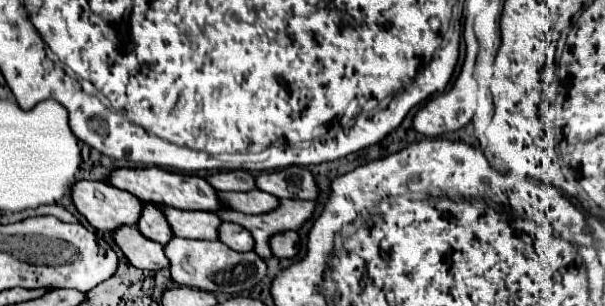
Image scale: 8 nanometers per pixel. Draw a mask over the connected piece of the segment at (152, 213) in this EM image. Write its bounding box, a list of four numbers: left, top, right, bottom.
[136,203,174,245]

